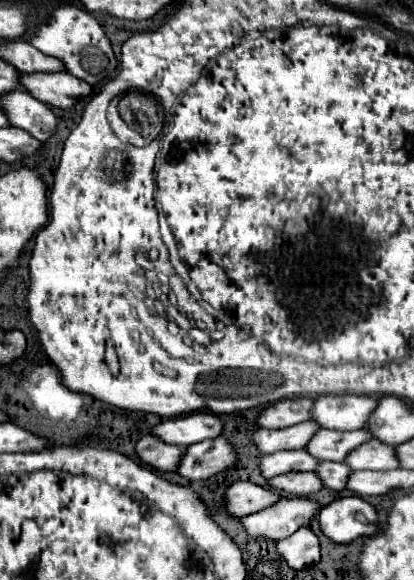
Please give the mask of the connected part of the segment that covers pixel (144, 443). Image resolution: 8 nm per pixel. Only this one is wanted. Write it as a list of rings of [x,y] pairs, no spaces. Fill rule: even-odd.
[[[146,434],[138,440],[136,452],[144,464],[150,464],[162,472],[174,472],[180,466],[180,454],[184,454],[184,448],[176,444],[164,444],[164,440],[158,436]]]

